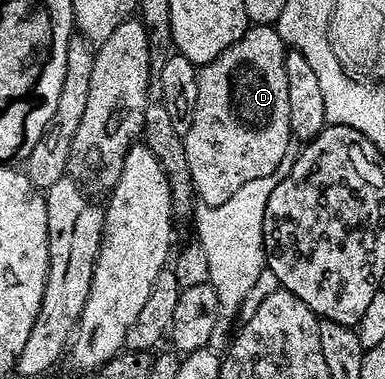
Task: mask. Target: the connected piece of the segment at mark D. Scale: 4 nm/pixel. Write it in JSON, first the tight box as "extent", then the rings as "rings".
{"extent":[183,24,293,205],"rings":[[[251,24],[236,42],[229,44],[229,48],[199,70],[197,108],[189,132],[183,135],[183,143],[189,160],[191,184],[202,205],[225,204],[241,184],[272,177],[276,173],[274,170],[284,165],[287,145],[293,142],[289,124],[289,86],[285,80],[287,52],[288,47],[274,25]]]}

